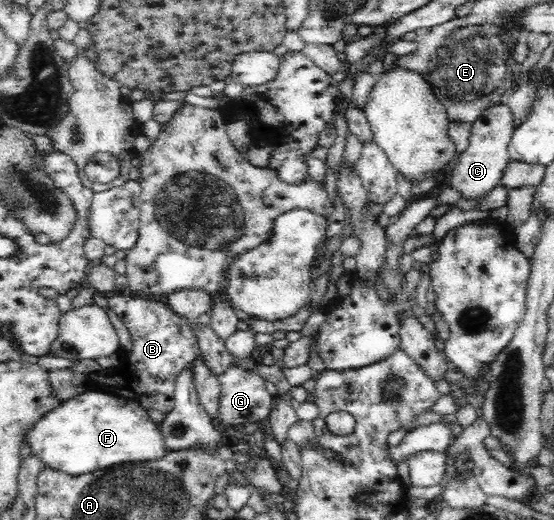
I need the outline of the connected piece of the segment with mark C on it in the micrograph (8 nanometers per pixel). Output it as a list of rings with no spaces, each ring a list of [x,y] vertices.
[[[505,102],[489,106],[475,122],[471,123],[471,137],[469,147],[461,153],[457,164],[451,170],[449,188],[461,194],[461,200],[476,200],[481,203],[489,192],[501,183],[503,172],[509,164],[508,146],[515,130],[513,111]]]

